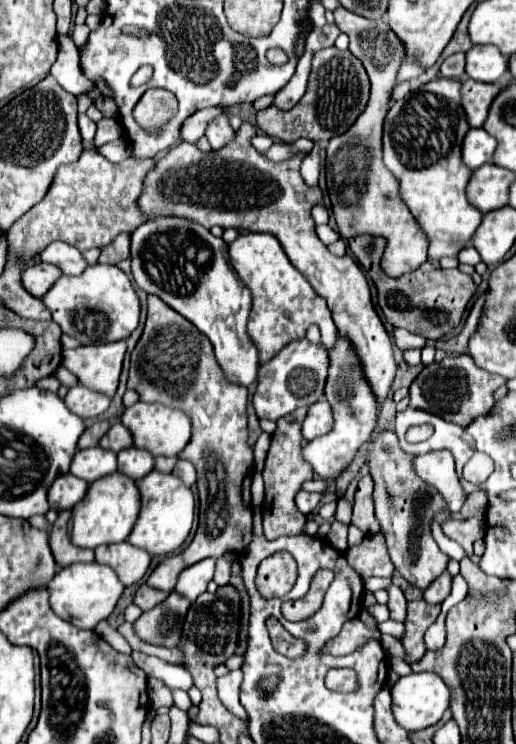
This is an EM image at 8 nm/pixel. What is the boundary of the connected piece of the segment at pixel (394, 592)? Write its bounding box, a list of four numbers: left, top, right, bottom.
[387,584,407,622]

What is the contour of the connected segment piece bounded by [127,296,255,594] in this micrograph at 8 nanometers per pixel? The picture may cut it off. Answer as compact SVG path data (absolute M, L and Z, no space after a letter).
M159 296L147 298L147 322L141 340L137 342L133 354L131 354L131 368L129 368L129 382L127 388L137 390L141 396L141 402L159 402L169 408L183 410L193 424L193 436L185 450L179 454L179 458L189 460L197 470L197 492L199 492L199 528L195 532L195 538L191 544L179 552L179 556L165 558L149 576L147 584L151 588L173 592L177 574L185 570L187 566L205 560L205 558L219 558L227 552L241 554L247 550L251 536L253 536L253 510L251 510L251 478L253 478L253 448L247 444L249 428L247 428L247 388L229 384L223 378L223 372L215 360L213 346L205 334L201 334L189 320L185 320L181 314L177 314L171 306L167 306Z

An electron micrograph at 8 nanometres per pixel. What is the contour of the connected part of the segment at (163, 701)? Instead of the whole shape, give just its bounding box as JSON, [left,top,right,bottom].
[149,682,173,708]

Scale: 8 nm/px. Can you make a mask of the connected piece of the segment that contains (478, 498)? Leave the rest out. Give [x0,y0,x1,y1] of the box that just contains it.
[460,491,487,518]

